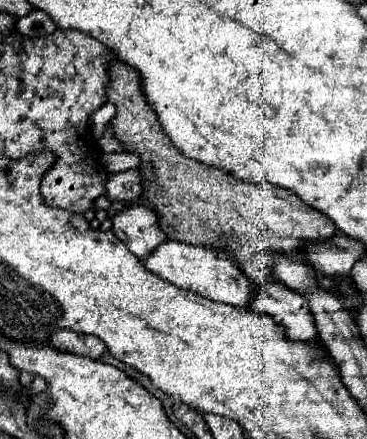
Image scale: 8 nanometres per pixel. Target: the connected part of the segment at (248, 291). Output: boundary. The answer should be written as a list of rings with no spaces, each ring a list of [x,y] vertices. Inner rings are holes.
[[[166,239],[164,243],[160,243],[158,249],[154,249],[146,259],[142,259],[142,265],[164,281],[178,285],[180,289],[188,289],[202,297],[230,303],[236,307],[248,307],[250,299],[256,293],[256,287],[250,283],[250,279],[246,279],[246,275],[242,275],[242,271],[234,267],[234,259],[226,259],[226,255],[214,255],[214,251],[206,251],[206,247],[174,243],[174,239]]]

